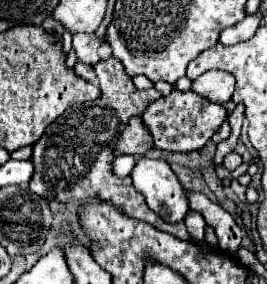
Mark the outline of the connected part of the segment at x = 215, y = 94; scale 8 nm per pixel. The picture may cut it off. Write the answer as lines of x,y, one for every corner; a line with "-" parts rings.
209,70
193,82
191,90
209,98
211,102
225,104
233,96
235,76
229,74
229,72
221,72
221,70

